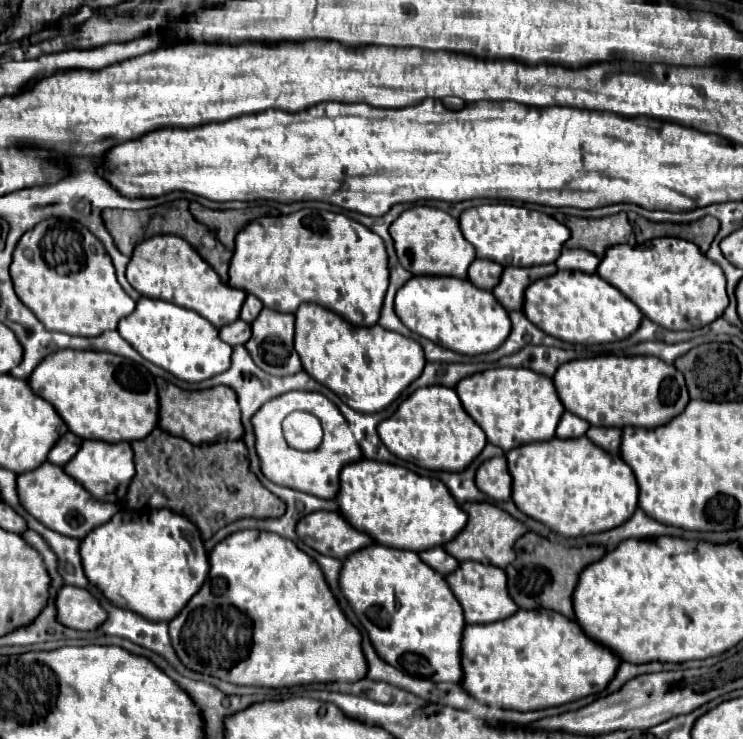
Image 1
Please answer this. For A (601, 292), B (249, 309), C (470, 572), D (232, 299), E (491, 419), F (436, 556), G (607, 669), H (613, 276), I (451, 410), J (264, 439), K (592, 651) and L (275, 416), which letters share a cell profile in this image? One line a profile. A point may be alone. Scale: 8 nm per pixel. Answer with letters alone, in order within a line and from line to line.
A
B
C
D
E
F
G K
H
I
J L

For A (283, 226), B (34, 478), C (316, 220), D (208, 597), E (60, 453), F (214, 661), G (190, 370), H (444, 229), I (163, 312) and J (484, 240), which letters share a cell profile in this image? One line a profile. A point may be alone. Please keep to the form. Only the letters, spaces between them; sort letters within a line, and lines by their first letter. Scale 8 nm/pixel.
A C
B
D F
E
G I
H
J

